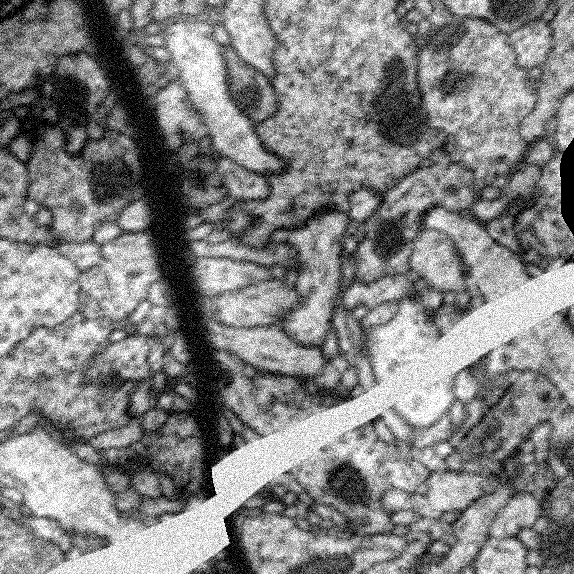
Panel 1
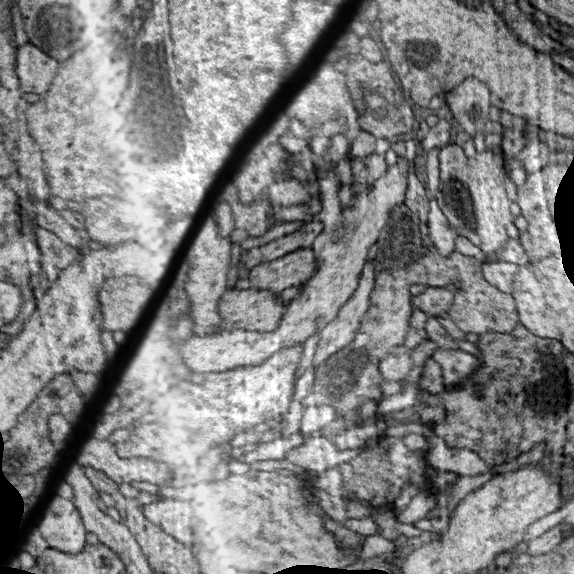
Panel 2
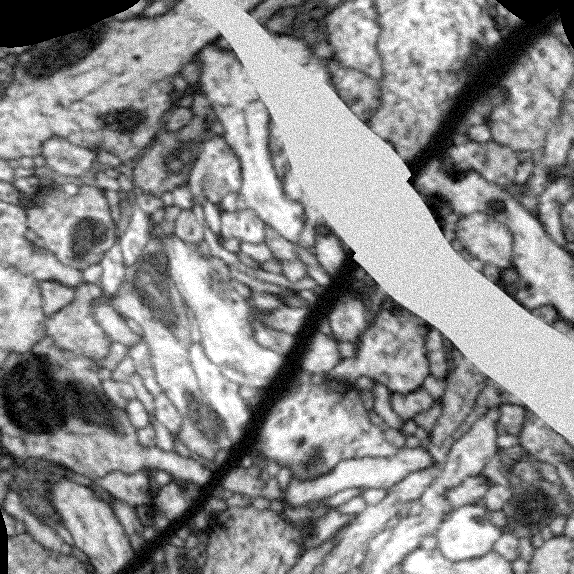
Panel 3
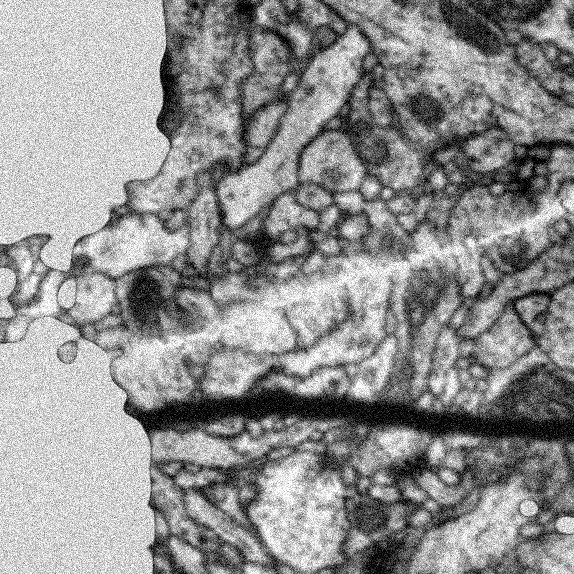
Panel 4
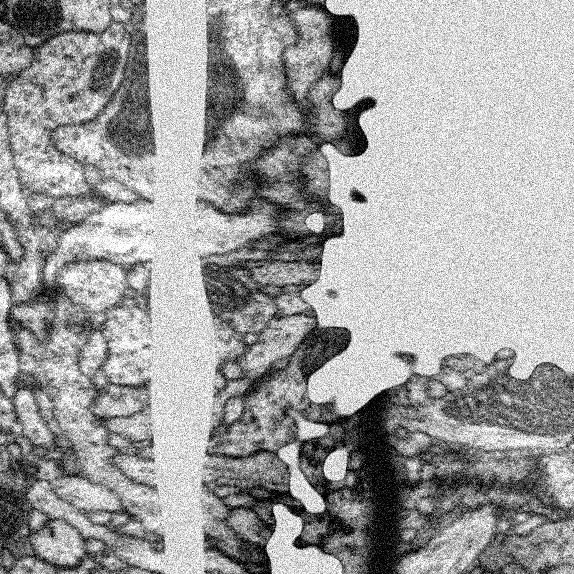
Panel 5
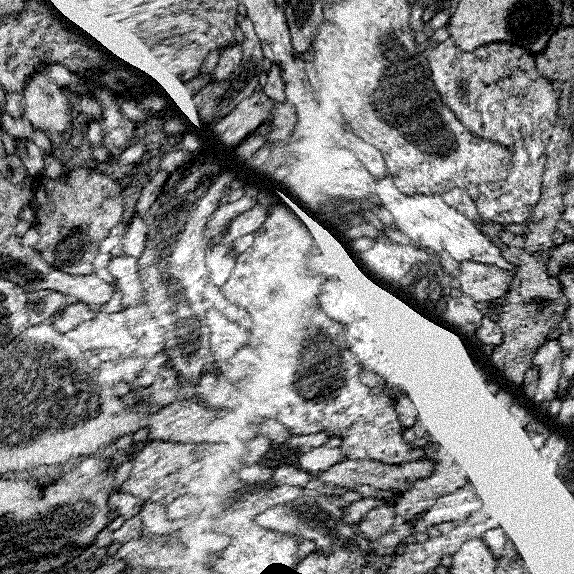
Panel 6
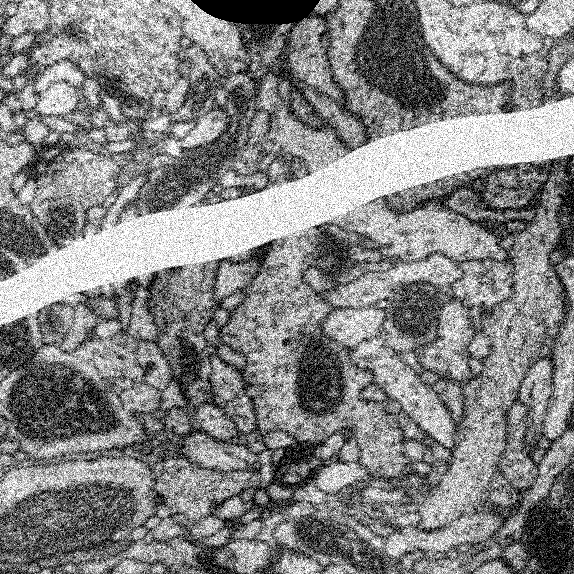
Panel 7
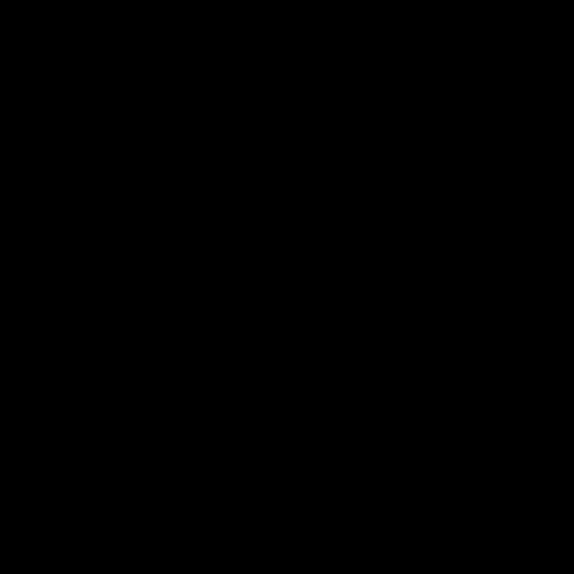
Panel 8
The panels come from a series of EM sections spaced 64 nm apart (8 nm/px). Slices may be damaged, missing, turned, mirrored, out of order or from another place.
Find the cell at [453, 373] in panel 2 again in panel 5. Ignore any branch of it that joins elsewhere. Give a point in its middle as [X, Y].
[451, 378]

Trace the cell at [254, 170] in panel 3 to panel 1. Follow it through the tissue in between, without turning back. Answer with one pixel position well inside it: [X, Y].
[196, 53]

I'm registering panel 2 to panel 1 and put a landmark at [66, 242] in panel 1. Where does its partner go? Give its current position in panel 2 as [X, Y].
[507, 260]

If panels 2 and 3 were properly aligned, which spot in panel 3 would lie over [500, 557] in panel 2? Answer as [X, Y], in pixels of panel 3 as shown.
[91, 569]

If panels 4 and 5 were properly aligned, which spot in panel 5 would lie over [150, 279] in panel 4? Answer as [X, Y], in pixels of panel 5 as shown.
[217, 261]

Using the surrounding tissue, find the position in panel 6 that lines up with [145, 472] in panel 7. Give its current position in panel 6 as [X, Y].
[117, 464]

